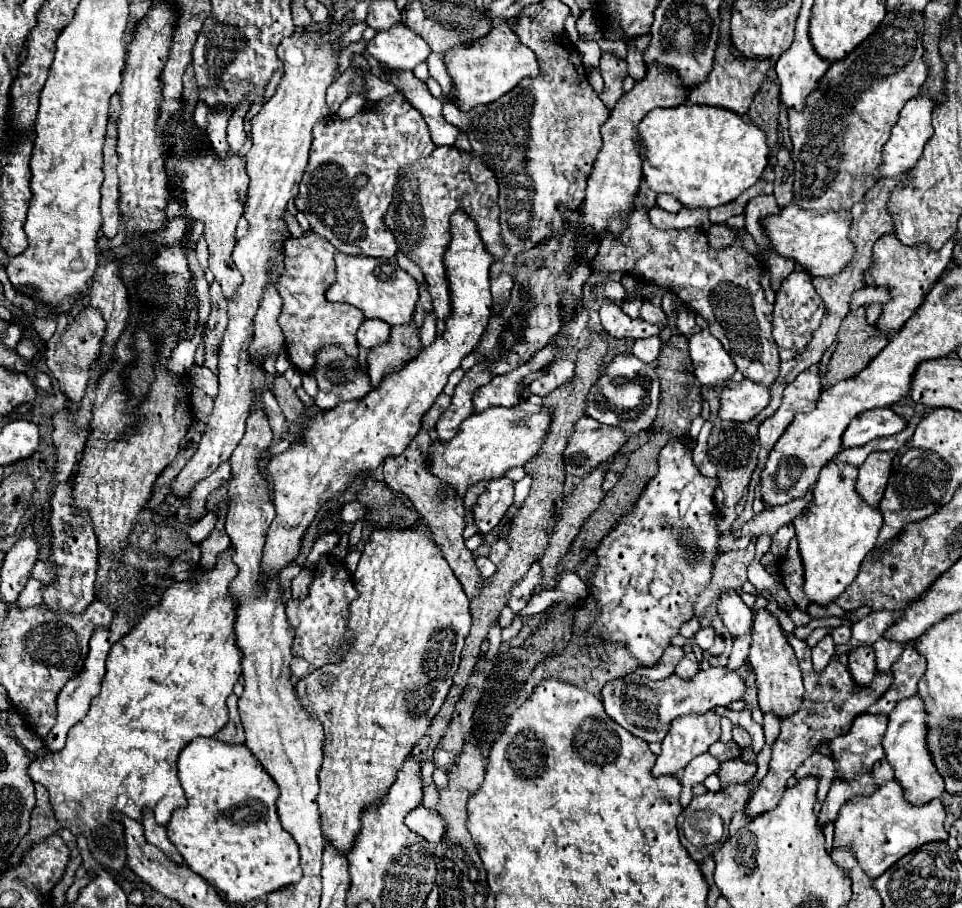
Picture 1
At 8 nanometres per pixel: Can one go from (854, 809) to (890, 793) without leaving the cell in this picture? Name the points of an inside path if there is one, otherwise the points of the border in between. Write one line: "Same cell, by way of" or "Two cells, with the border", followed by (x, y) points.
Same cell, by way of (894, 799)

